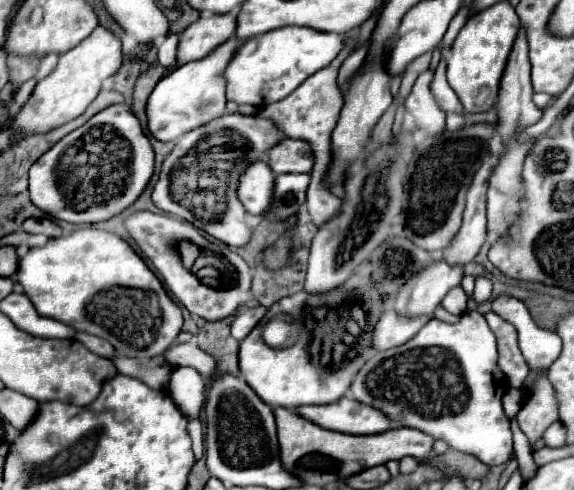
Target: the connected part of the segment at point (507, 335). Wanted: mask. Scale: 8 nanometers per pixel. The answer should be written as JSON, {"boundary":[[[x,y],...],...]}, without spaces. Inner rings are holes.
{"boundary":[[[494,312],[486,314],[486,322],[498,338],[498,366],[500,366],[500,370],[506,374],[512,388],[522,388],[522,382],[530,370],[526,366],[526,360],[524,360],[520,348],[518,348],[516,328],[512,324],[504,322]]]}

